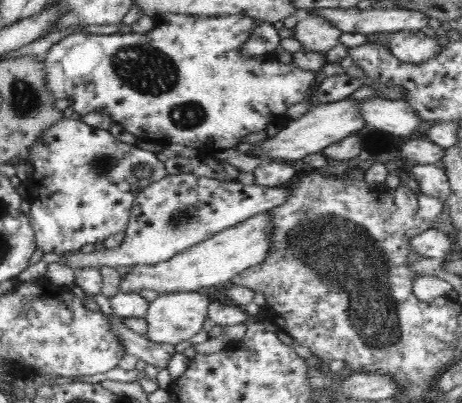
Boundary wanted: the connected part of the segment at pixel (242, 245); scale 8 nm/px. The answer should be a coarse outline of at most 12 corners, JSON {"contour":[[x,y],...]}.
{"contour":[[270,210],[156,265],[130,267],[119,291],[224,288],[262,263]]}

